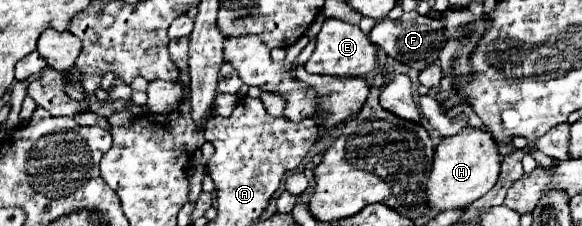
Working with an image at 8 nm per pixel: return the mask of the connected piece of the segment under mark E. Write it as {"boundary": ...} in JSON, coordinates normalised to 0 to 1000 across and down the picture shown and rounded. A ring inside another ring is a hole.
{"boundary":[[[564,80],[543,159],[543,212],[533,265],[522,283],[533,327],[567,327],[567,336],[622,336],[646,292],[646,212],[619,115],[605,115],[581,80]]]}

